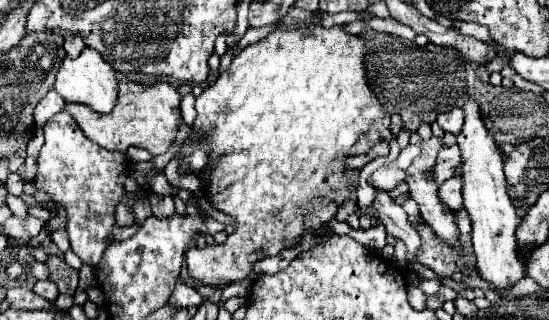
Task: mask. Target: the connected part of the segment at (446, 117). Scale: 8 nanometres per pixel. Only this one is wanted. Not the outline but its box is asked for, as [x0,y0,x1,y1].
[436,107,464,135]

